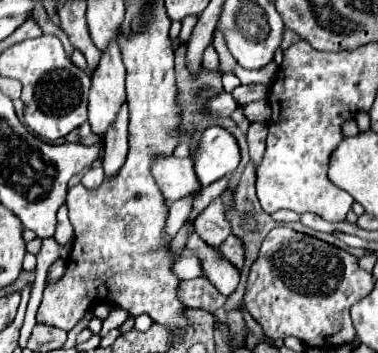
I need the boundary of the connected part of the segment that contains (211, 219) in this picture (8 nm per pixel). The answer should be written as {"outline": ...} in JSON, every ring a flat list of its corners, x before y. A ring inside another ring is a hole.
{"outline":[[225,191,217,199,209,203,209,207,197,217,195,221,195,233,207,243,207,245,221,245,227,235,231,233,229,221,225,219,225,211,229,207,231,193]]}

